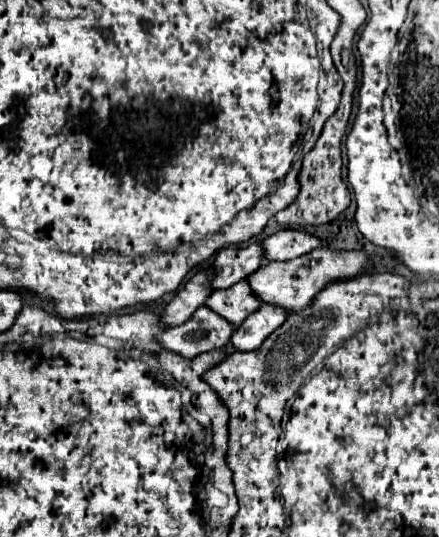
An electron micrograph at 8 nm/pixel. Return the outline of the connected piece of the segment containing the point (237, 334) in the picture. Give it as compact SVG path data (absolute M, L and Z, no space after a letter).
M261 304L257 312L245 318L239 328L235 328L233 338L231 338L235 350L239 352L257 350L263 344L263 340L269 336L269 332L279 328L285 322L285 318L287 314L283 312L281 306Z

